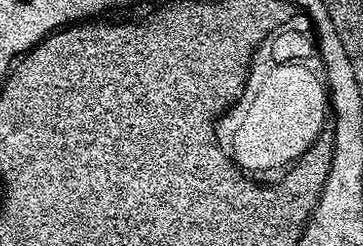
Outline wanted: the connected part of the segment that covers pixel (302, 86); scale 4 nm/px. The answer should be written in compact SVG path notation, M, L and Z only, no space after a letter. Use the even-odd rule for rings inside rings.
M291 27L266 38L255 49L244 90L236 104L217 118L219 146L245 172L272 171L291 166L325 128L330 98L323 74L316 66L321 61L319 49L311 43L309 32L296 31Z

